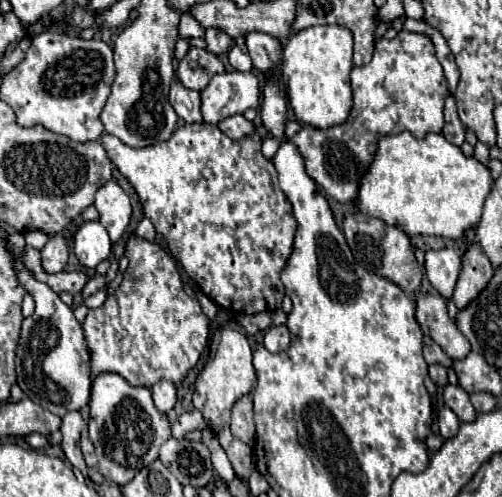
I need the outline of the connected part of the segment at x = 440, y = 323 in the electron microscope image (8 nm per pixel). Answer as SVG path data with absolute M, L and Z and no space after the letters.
M419 294L415 300L415 310L417 310L417 322L421 324L423 332L429 334L449 358L461 360L471 352L469 342L457 330L455 322L447 316L443 296Z

